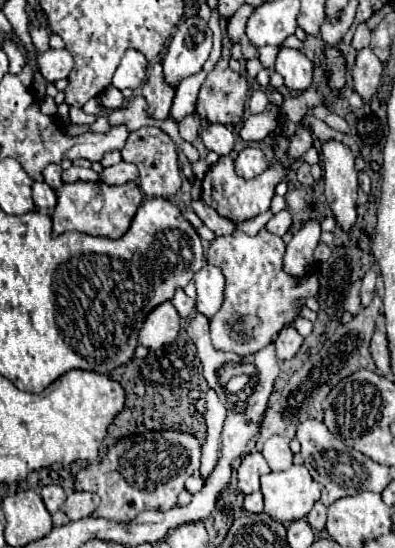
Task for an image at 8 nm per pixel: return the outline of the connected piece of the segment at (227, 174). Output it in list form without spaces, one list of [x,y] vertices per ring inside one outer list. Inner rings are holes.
[[[212,164],[202,180],[202,202],[214,208],[220,216],[232,220],[234,224],[240,224],[270,208],[274,188],[284,178],[284,174],[286,174],[286,168],[278,164],[278,166],[270,166],[270,170],[262,172],[260,176],[254,176],[252,180],[244,180],[234,172],[234,164]]]

